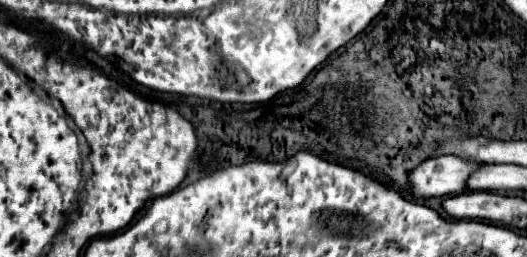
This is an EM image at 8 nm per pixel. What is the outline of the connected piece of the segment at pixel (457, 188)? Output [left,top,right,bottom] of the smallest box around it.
[408,156,478,198]

